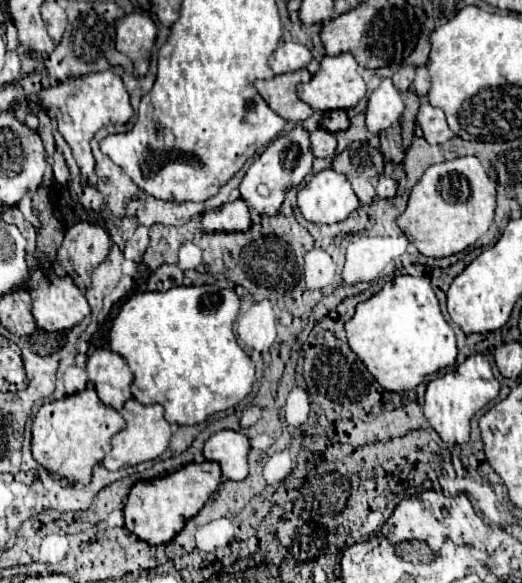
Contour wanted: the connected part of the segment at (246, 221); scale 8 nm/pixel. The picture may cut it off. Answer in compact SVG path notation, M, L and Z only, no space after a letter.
M237 198L235 202L227 202L219 208L213 208L201 216L201 224L205 232L247 230L251 226L247 202L243 198Z

